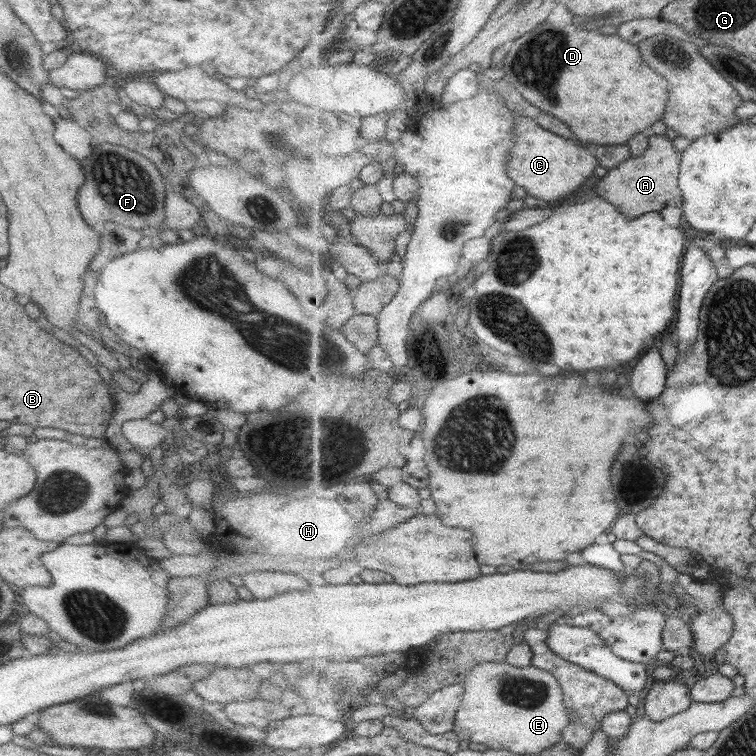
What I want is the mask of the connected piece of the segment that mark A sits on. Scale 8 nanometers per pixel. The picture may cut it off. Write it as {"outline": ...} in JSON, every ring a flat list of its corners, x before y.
{"outline":[[650,134,649,146,639,157,631,157,618,167,605,174,605,180,599,186,599,194,605,200,611,200,611,204,618,206,623,216,644,216,649,212,661,212,669,203,682,203,684,196,680,187,680,164,682,163,682,153,675,148,675,142,669,140,667,136]]}

